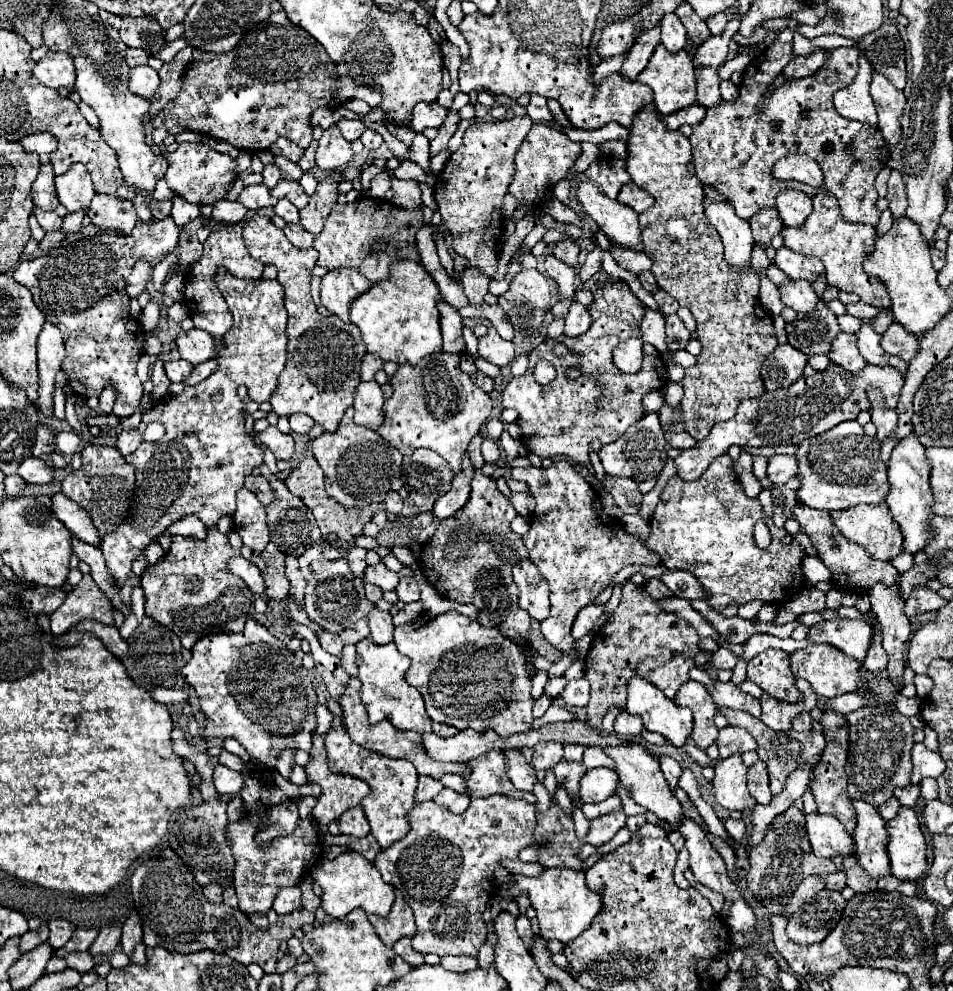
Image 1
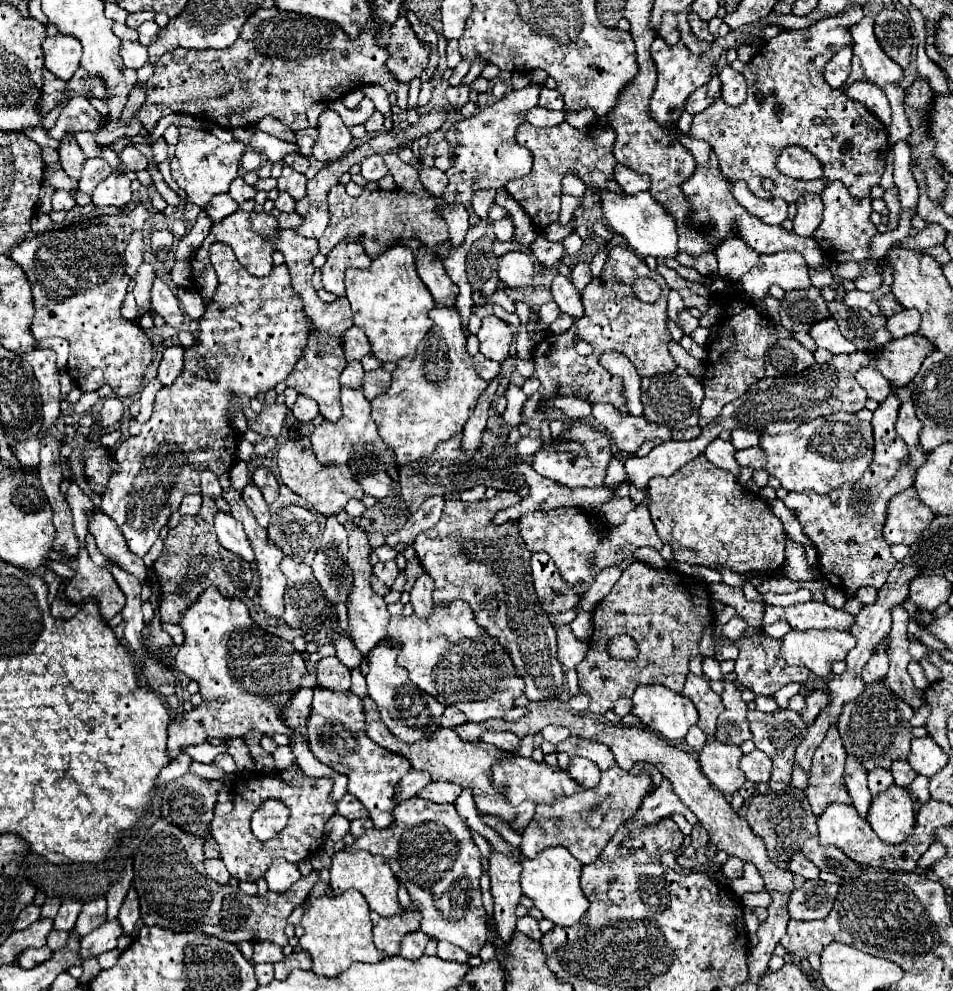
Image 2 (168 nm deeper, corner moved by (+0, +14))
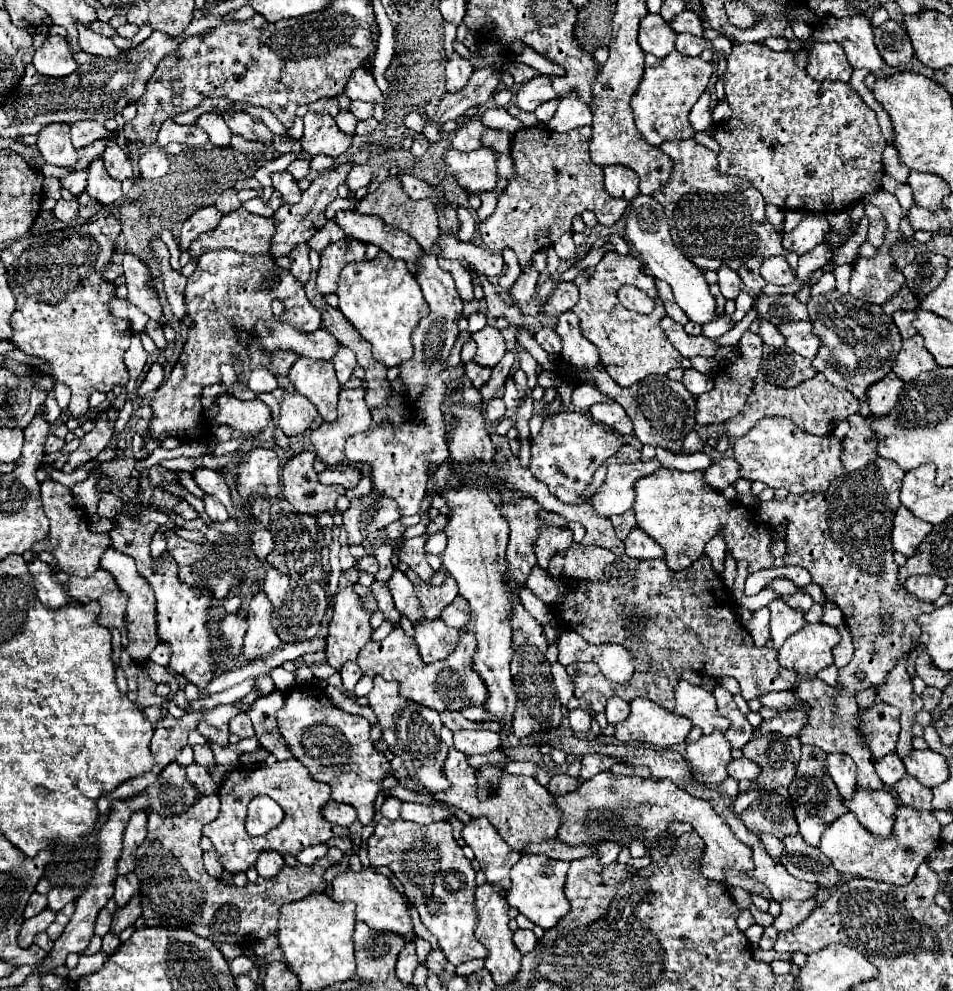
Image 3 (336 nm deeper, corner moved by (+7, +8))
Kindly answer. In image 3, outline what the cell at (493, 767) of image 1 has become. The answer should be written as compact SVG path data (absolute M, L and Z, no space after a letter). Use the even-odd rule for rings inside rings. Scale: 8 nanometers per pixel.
M603 771L589 781L581 781L573 793L555 797L555 801L565 817L559 827L559 839L567 845L597 845L601 841L613 841L621 847L629 847L633 839L641 839L645 843L645 853L653 863L659 863L663 857L673 853L677 841L677 837L669 835L667 829L673 823L689 823L707 843L703 873L709 879L725 881L727 869L735 869L739 873L755 869L751 849L733 835L725 819L721 819L709 803L689 795L671 779L655 781L651 777L643 779ZM661 839L671 839L671 843L659 843Z

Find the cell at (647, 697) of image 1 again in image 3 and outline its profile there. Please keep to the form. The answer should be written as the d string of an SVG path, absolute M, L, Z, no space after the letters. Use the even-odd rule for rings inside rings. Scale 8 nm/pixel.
M641 697L631 701L629 719L615 725L615 739L621 743L639 741L655 747L673 747L685 741L691 727L689 719L669 713Z

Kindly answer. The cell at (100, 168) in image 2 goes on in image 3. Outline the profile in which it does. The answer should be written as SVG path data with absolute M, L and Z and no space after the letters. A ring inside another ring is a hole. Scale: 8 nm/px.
M113 141L113 143L107 143L105 147L105 153L103 153L103 159L105 159L105 167L109 171L109 175L117 181L125 181L129 177L133 177L133 165L131 165L131 159L129 155Z

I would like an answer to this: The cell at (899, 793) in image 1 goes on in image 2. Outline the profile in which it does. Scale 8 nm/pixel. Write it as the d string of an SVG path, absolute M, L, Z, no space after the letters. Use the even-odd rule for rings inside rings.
M894 761L892 765L892 775L894 775L894 783L900 785L900 787L908 787L914 777L916 777L916 771L908 765L908 761Z

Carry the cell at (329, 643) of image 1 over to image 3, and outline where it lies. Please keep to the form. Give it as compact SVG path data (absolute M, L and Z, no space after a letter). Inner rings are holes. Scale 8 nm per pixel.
M345 663L345 667L341 669L341 679L343 679L343 687L347 689L347 691L353 691L355 689L355 685L357 685L357 681L361 679L361 669L359 669L359 665L357 663Z

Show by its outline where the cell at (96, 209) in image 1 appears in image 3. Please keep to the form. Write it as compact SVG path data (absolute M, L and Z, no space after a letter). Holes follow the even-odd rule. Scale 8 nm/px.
M101 155L93 157L93 161L89 163L87 171L89 171L89 177L87 177L87 193L93 199L101 201L103 205L109 205L109 203L115 203L121 197L121 183L115 181L115 179L111 179L107 175Z

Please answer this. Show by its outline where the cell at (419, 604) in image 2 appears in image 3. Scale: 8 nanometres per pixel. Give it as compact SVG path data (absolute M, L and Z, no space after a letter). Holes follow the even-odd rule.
M441 619L421 623L415 627L415 643L425 663L435 663L451 655L459 643L459 629L447 627Z

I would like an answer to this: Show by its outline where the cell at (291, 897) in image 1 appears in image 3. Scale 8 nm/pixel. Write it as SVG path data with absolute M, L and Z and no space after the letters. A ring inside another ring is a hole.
M261 851L259 857L257 857L257 863L255 863L255 869L261 877L269 879L273 875L277 875L277 871L285 865L283 857L277 853L277 851Z

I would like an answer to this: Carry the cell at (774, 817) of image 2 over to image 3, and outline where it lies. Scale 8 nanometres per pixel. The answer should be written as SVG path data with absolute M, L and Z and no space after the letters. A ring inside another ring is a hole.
M787 787L773 791L759 791L759 797L741 813L751 833L769 833L779 839L797 833L797 821L793 815Z

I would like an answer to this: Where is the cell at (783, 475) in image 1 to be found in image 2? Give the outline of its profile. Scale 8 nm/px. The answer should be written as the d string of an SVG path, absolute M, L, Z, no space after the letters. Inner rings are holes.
M750 447L742 449L736 453L736 459L742 467L754 467L754 469L764 469L766 467L766 453L762 447Z

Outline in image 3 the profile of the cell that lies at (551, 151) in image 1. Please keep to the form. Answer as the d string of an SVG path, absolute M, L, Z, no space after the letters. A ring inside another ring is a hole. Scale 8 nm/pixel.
M591 125L577 127L569 133L557 133L549 127L527 127L515 133L511 147L515 175L499 195L493 215L479 223L481 239L489 249L495 253L513 249L525 271L537 251L549 249L571 229L571 219L575 215L593 211L605 227L615 225L623 217L629 203L605 191L603 169L589 159L589 139Z

